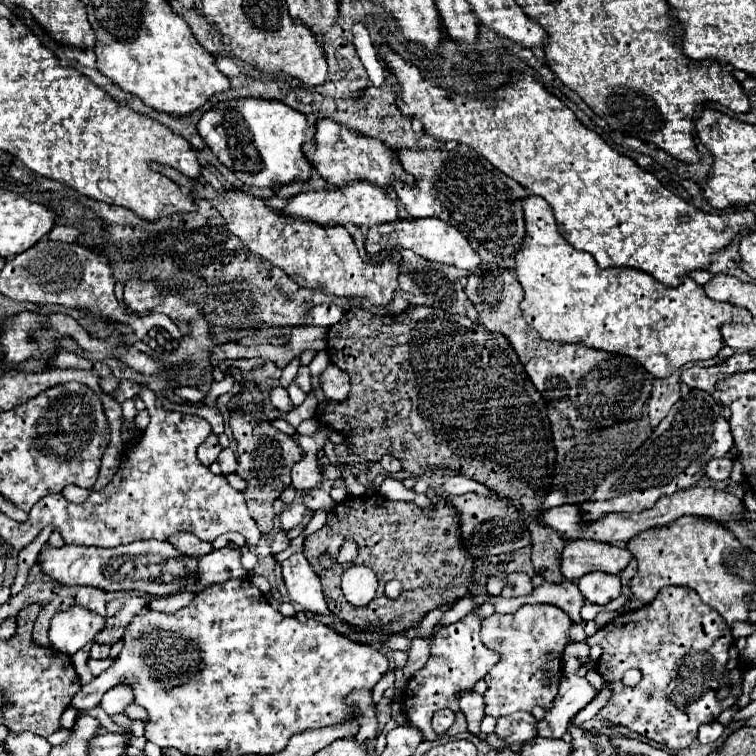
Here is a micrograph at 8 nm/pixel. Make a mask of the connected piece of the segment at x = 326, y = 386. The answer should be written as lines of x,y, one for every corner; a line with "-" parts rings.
328,365
322,373
320,373
320,387
324,391
324,395
328,399
334,401
344,401
348,391
350,391
350,379
348,375
338,369
336,365

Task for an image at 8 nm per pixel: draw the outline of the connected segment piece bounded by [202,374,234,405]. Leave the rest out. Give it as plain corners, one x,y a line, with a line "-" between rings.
225,374
224,378
211,384
209,393
202,400
204,404
212,404
220,395
229,393
232,391
234,386
234,379
231,375

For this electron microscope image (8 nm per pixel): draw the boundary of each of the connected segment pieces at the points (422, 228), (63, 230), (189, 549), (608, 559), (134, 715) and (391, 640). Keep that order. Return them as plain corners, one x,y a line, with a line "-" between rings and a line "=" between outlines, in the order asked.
398,219
394,223
382,223
378,227
372,227
366,233
364,247
366,247
370,257
376,257
382,249
390,249
396,245
412,249
414,253
422,255
424,259
454,265
454,267
464,269
464,271
474,271
480,265
480,257
470,247
468,239
456,227
452,227
444,221
438,221
438,219
=
54,227
54,229
48,233
48,239
72,243
72,241
76,241
80,235
82,235
82,231
76,229
76,227
=
182,533
182,535
174,535
174,539
168,539
174,547
178,547
178,551
182,551
184,555
190,557
202,557
206,553
212,551
212,545
206,541
200,541
196,535
192,533
=
576,539
568,541
562,559
560,571
568,581
578,581
582,575
592,571
602,571
610,575
618,575
632,561
632,553
628,549
618,549
610,543
=
132,703
130,707
126,707
124,715
126,715
128,719
132,719
132,721
142,721
142,723
146,723
146,721
148,721
148,715
146,715
146,711
144,711
142,707
138,707
136,703
=
396,633
396,635
388,635
386,639
378,639
380,643
384,643
388,649
392,651
410,651
412,647
412,639
408,639
404,633

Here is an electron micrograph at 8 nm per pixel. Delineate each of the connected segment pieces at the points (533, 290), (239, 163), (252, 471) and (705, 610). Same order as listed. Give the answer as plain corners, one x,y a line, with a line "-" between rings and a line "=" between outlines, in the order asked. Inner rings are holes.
526,195
522,199
526,239
522,249
514,255
514,271
524,289
524,299
520,303
522,317
532,325
542,339
562,341
562,343
584,343
592,349
602,349
610,353
622,353
636,359
648,373
664,379
692,361
706,361
722,349
722,323
750,323
750,311
722,301
712,301
704,289
686,275
678,287
666,287
658,283
652,275
630,267
600,269
590,253
576,251
556,229
556,221
550,205
538,195
=
254,97
220,101
202,115
196,127
212,153
250,187
276,187
278,183
306,181
312,173
302,143
314,139
316,127
308,123
304,113
282,101
=
242,379
242,391
238,395
238,403
230,409
230,427
236,439
236,457
238,457
236,473
248,481
244,497
250,515
258,523
260,531
268,531
274,525
272,505
280,497
280,493
292,483
290,469
294,467
294,463
302,459
302,449
290,435
272,427
272,421
266,415
256,415
256,411
262,409
262,403
264,403
262,391
252,381
=
662,587
652,603
638,611
618,615
604,629
588,637
586,643
604,649
596,669
614,689
612,699
600,711
602,719
646,735
668,749
692,745
698,727
716,721
724,709
736,705
742,693
742,667
736,667
730,671
734,681
730,697
726,701
716,699
718,681
730,659
728,653
734,637
726,621
716,611
710,611
710,607
686,587
-
628,669
638,669
642,673
640,683
634,687
622,683
622,675
-
648,693
652,693
652,697
648,697

